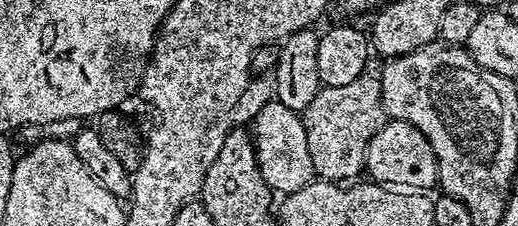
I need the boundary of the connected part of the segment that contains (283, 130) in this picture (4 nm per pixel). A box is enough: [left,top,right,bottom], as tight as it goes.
[250,99,314,193]

